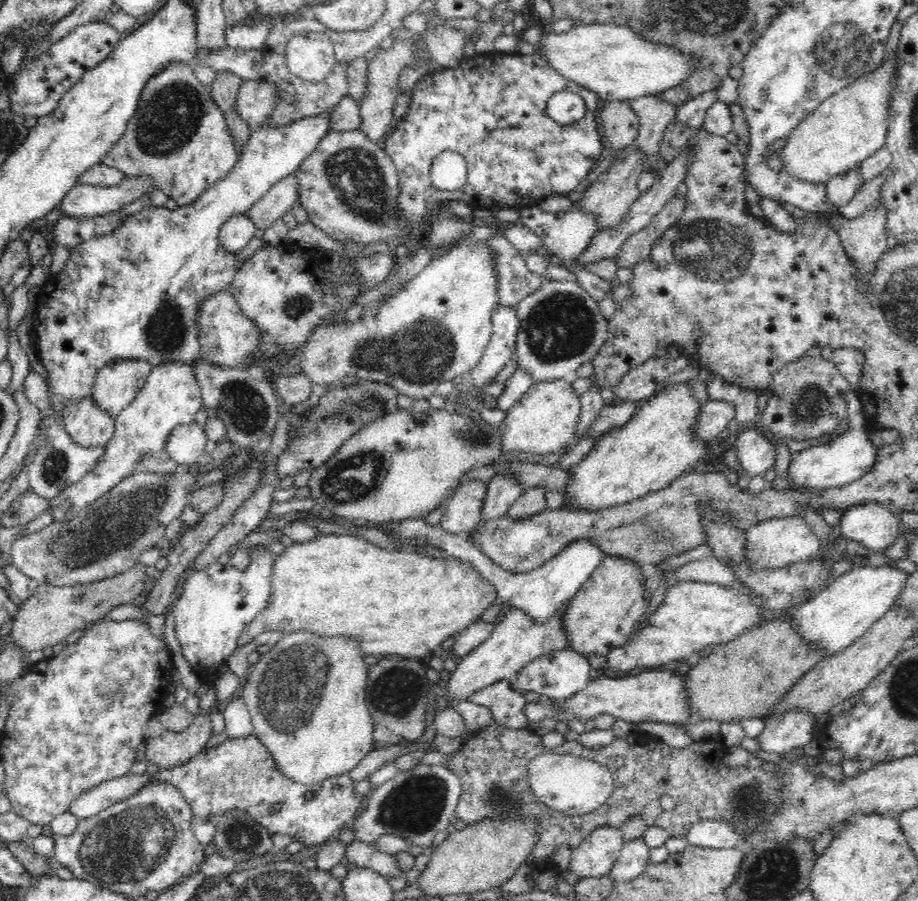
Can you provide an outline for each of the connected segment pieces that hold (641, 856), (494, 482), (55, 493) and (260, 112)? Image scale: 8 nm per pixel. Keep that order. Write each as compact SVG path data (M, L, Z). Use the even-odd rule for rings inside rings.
M641 838L625 841L619 857L607 875L614 881L630 881L637 877L649 863L650 849Z
M511 472L492 475L487 484L486 498L481 510L481 520L489 521L506 515L508 507L525 490L521 484L517 483Z
M29 367L22 389L28 400L40 410L44 422L42 431L44 431L44 439L46 439L44 444L40 444L38 452L34 454L34 458L27 467L29 486L38 496L52 501L54 498L58 498L66 487L80 482L84 475L88 474L94 465L97 465L98 459L104 454L105 447L84 447L72 442L71 436L68 436L66 432L62 415L57 414L49 404L49 394L44 378L32 367Z
M260 79L244 81L235 110L238 110L238 115L245 124L256 128L264 124L266 118L270 118L278 98L278 91L272 83Z

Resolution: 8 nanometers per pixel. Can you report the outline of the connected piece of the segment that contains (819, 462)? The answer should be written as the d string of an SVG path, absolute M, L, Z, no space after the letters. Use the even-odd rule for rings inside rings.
M850 390L845 399L848 401L847 414L850 428L843 435L838 435L830 443L820 446L811 446L791 454L788 466L787 477L792 480L793 488L806 489L809 491L822 491L828 488L844 486L849 482L858 480L868 472L872 466L877 464L877 447L872 445L872 441L866 433L865 426L869 426L860 399L854 390Z

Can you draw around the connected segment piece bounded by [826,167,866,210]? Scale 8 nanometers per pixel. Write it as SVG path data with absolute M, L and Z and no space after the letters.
M857 167L834 176L826 183L828 205L833 206L836 210L841 206L848 205L854 200L854 196L858 194L858 190L865 182L866 180L859 175Z

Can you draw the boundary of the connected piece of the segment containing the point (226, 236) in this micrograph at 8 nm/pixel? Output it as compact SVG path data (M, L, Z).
M246 214L231 216L221 228L219 239L222 246L230 252L240 252L256 232L255 224L247 217Z

